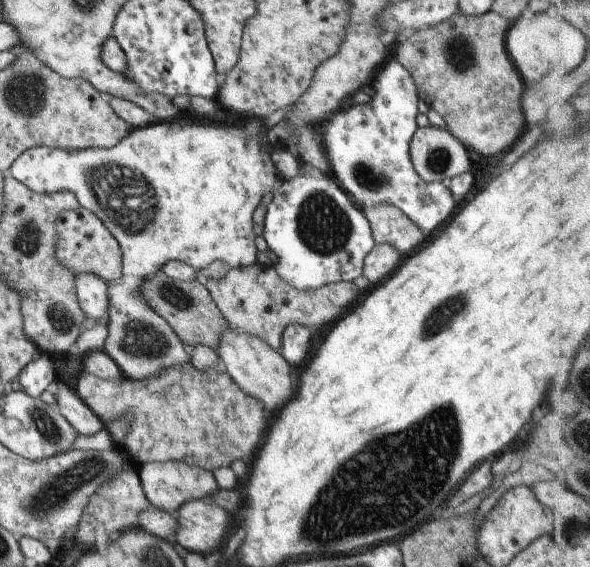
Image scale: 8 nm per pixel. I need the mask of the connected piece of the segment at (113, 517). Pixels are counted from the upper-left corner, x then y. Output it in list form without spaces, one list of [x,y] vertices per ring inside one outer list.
[[[135,469],[117,471],[113,478],[102,483],[89,497],[88,503],[79,519],[78,531],[74,535],[69,536],[69,538],[75,543],[82,543],[85,547],[82,548],[82,551],[86,551],[92,549],[90,548],[90,545],[94,543],[92,541],[92,531],[96,529],[96,525],[102,525],[108,535],[110,535],[110,531],[116,531],[116,529],[120,529],[120,535],[123,530],[138,527],[137,513],[148,505],[142,488]]]

